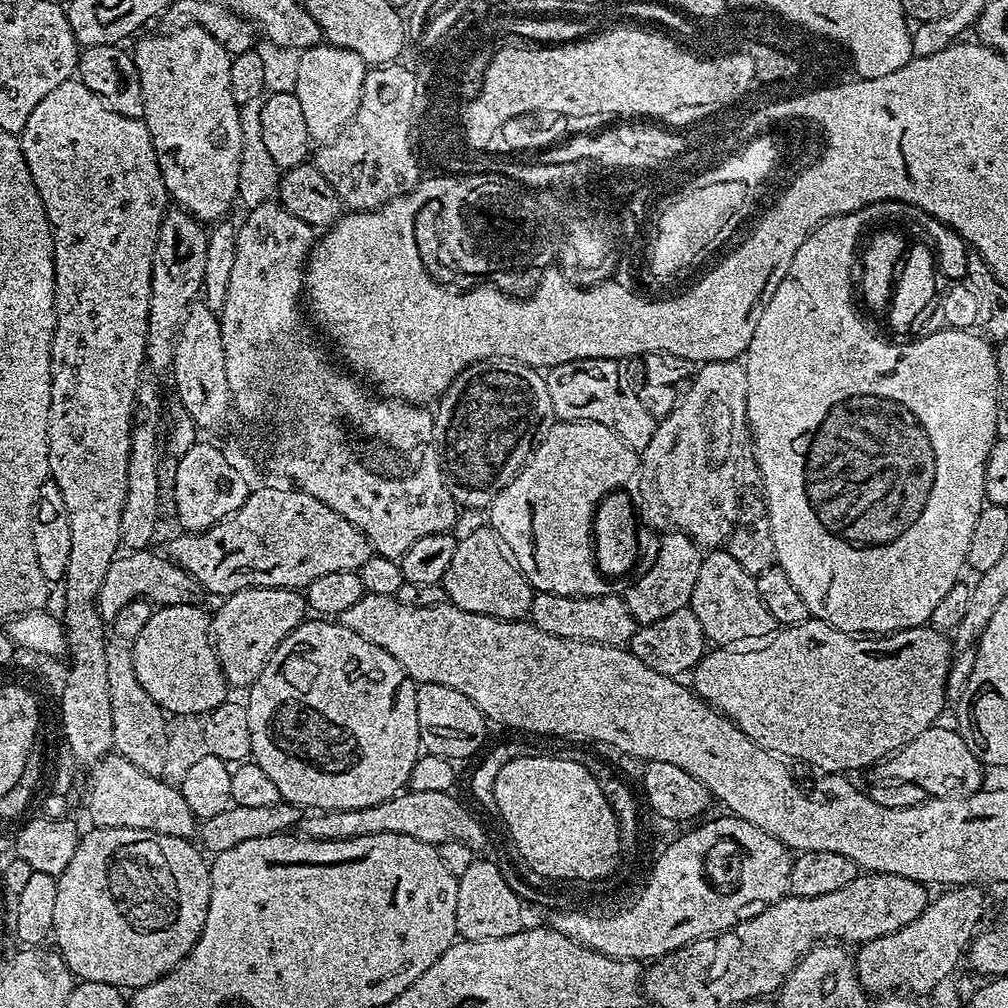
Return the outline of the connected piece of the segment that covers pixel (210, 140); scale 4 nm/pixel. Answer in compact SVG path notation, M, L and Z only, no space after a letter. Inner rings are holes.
M188 22L183 26L185 28L176 28L161 36L141 35L135 41L134 55L144 99L142 119L150 130L169 197L197 220L216 222L229 215L228 207L237 199L239 159L243 148L243 132L239 126L241 105L236 104L230 90L233 57L202 25Z

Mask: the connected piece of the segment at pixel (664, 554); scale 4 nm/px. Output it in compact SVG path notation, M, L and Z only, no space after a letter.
M668 530L664 534L652 565L629 586L628 592L623 593L626 606L637 625L656 622L658 618L666 618L666 614L674 614L674 610L682 610L692 603L694 582L698 582L702 559L701 545L679 530Z

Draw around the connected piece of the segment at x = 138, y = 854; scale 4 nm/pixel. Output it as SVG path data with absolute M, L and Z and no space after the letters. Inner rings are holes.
M93 827L91 831L85 831L81 835L78 846L74 850L74 858L70 858L70 866L66 866L66 870L62 870L62 874L56 882L58 898L54 902L54 926L51 935L51 939L56 940L55 951L59 952L66 962L69 972L77 981L106 982L121 990L144 988L150 982L165 976L175 964L181 964L189 950L196 945L196 939L202 934L202 926L206 922L206 910L210 906L212 874L209 861L207 859L204 861L205 853L192 840L183 840L137 828Z

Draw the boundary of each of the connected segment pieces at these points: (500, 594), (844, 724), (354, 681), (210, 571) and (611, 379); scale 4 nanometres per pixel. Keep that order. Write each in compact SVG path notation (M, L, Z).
M488 526L457 539L450 570L446 570L442 583L448 600L462 610L497 616L500 620L523 620L532 610L532 583L522 575L502 547L500 537Z
M815 618L803 620L801 624L781 627L767 642L749 648L752 648L749 652L740 652L744 650L737 650L732 646L716 646L705 651L691 673L691 687L700 699L708 701L717 712L736 723L759 748L767 748L781 758L793 756L796 760L805 760L806 763L821 768L819 771L824 774L852 774L855 768L868 768L875 760L883 761L904 744L918 738L922 730L933 727L939 721L936 719L944 708L944 687L948 684L948 671L952 668L952 652L954 653L953 641L931 626L902 628L899 632L880 634L875 638L861 638L859 635L838 630L825 620Z
M308 618L299 624L285 640L272 651L272 657L264 663L262 674L247 689L246 707L250 718L250 742L252 743L251 759L270 777L270 782L278 786L281 797L289 804L303 806L308 810L354 810L374 806L378 802L386 802L386 798L396 796L405 791L408 779L417 760L422 755L420 731L418 730L418 702L416 701L417 681L402 670L402 666L386 650L374 646L374 642L366 642L362 634L354 634L354 630L332 618Z
M284 486L288 488L260 488L249 491L246 502L242 502L242 506L232 516L227 516L225 520L220 520L214 526L210 526L204 532L184 532L180 534L177 540L172 540L166 549L167 555L171 557L180 567L185 568L191 576L194 576L197 583L208 591L213 592L219 598L227 598L233 596L241 588L295 588L297 590L307 589L310 582L314 582L314 578L322 578L322 574L334 574L335 572L354 572L359 570L362 562L366 562L366 558L373 556L372 544L366 538L366 534L354 526L354 522L348 522L346 518L342 518L342 514L338 514L338 510L330 510L330 506L326 506L326 502L318 502L318 498L314 498L310 494L300 491L295 486Z
M571 360L547 369L543 373L543 377L546 382L546 390L550 394L552 412L560 415L557 417L561 421L593 420L614 430L614 434L618 434L618 438L622 438L622 442L626 442L626 446L637 450L650 446L650 438L654 438L654 430L658 423L657 417L652 416L650 410L646 410L646 406L642 406L642 402L638 402L638 394L634 394L634 386L630 386L627 367L621 361Z

